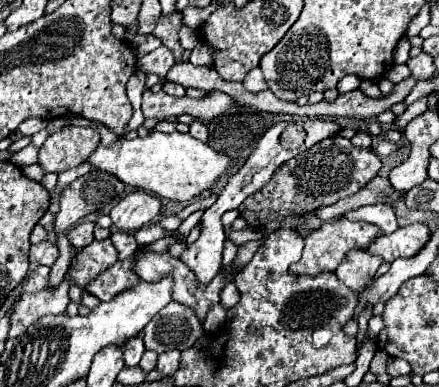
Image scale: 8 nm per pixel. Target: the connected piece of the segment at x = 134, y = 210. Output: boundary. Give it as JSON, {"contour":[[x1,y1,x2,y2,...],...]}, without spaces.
{"contour":[[128,193,112,211,110,219,120,231,138,231,140,227,152,223,160,213,160,199,146,193]]}

